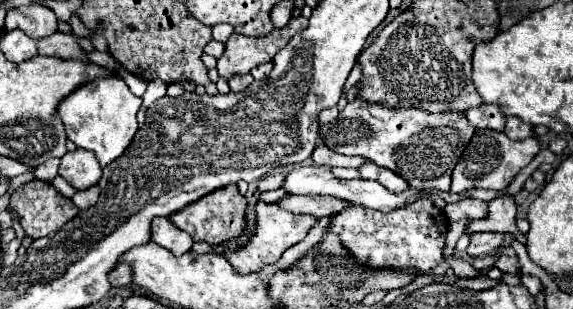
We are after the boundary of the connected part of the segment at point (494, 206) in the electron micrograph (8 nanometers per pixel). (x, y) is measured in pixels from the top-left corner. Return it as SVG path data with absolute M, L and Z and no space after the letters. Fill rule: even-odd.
M499 195L489 201L489 217L479 219L471 223L471 227L466 233L475 231L501 231L501 233L511 233L515 238L526 245L525 235L515 227L515 215L517 215L517 205L513 195Z

